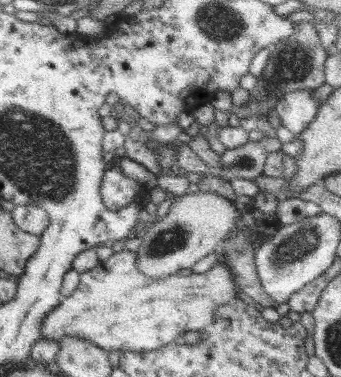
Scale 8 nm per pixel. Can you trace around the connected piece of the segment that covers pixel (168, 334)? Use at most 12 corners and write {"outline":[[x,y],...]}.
{"outline":[[124,249],[45,319],[44,337],[156,351],[241,295],[234,270],[157,280]]}

